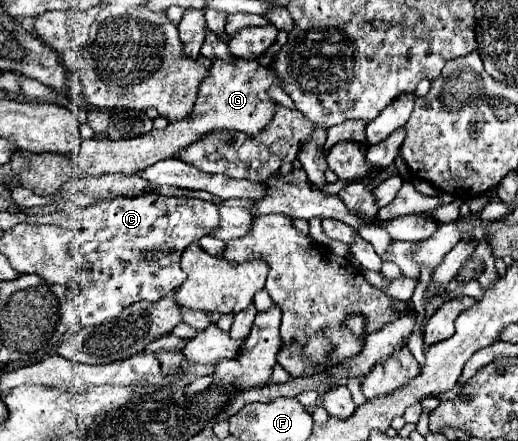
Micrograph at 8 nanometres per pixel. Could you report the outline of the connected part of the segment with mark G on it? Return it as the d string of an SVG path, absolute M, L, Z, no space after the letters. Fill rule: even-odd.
M214 58L210 66L210 76L200 84L194 110L188 118L176 124L168 124L164 130L154 128L152 132L138 138L130 138L130 140L116 140L116 142L84 140L80 154L74 158L74 164L70 156L62 156L62 154L32 156L30 170L26 170L24 176L18 176L16 182L18 186L32 190L34 194L48 196L48 194L56 194L62 188L62 184L72 176L102 176L102 174L116 174L116 172L124 176L134 176L140 170L160 160L176 158L182 148L204 138L208 132L238 130L238 132L244 132L246 136L256 136L268 124L272 124L272 116L278 106L268 96L270 86L282 86L280 78L276 76L276 72L260 66L256 60L236 58L234 64L228 64Z

